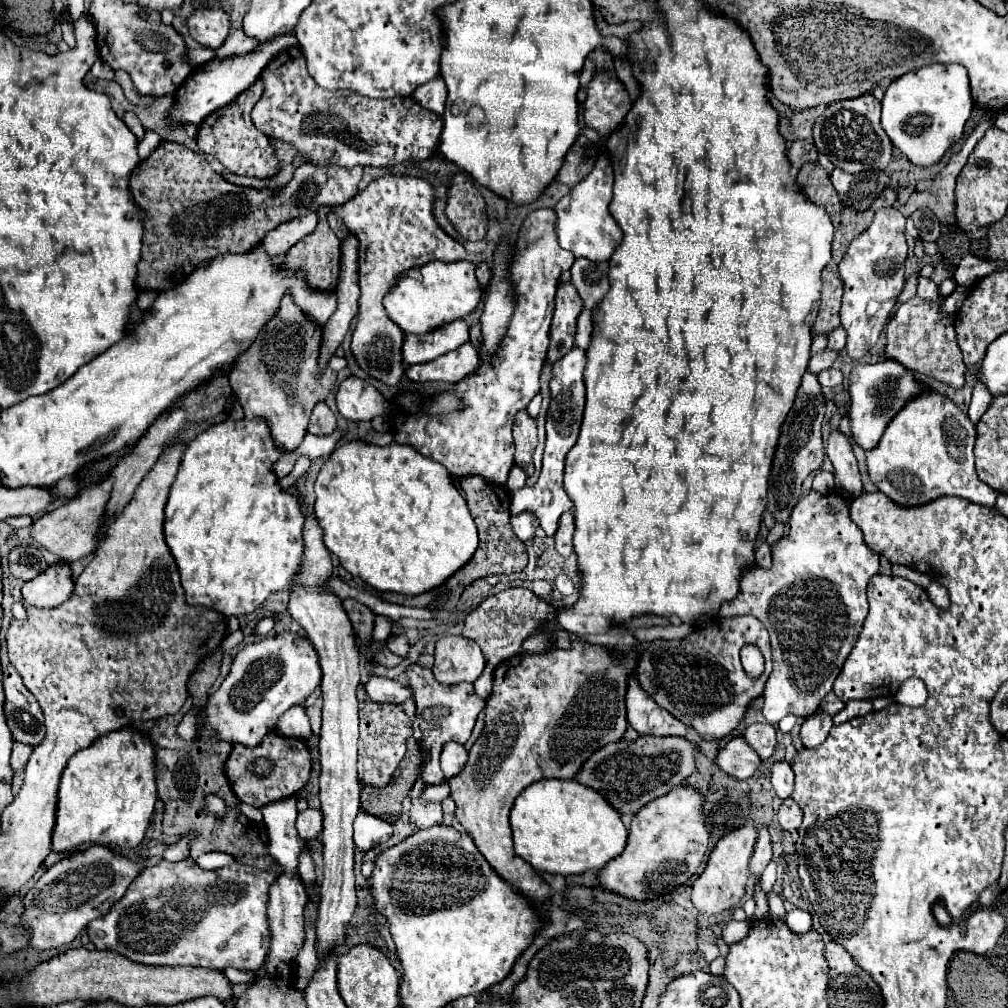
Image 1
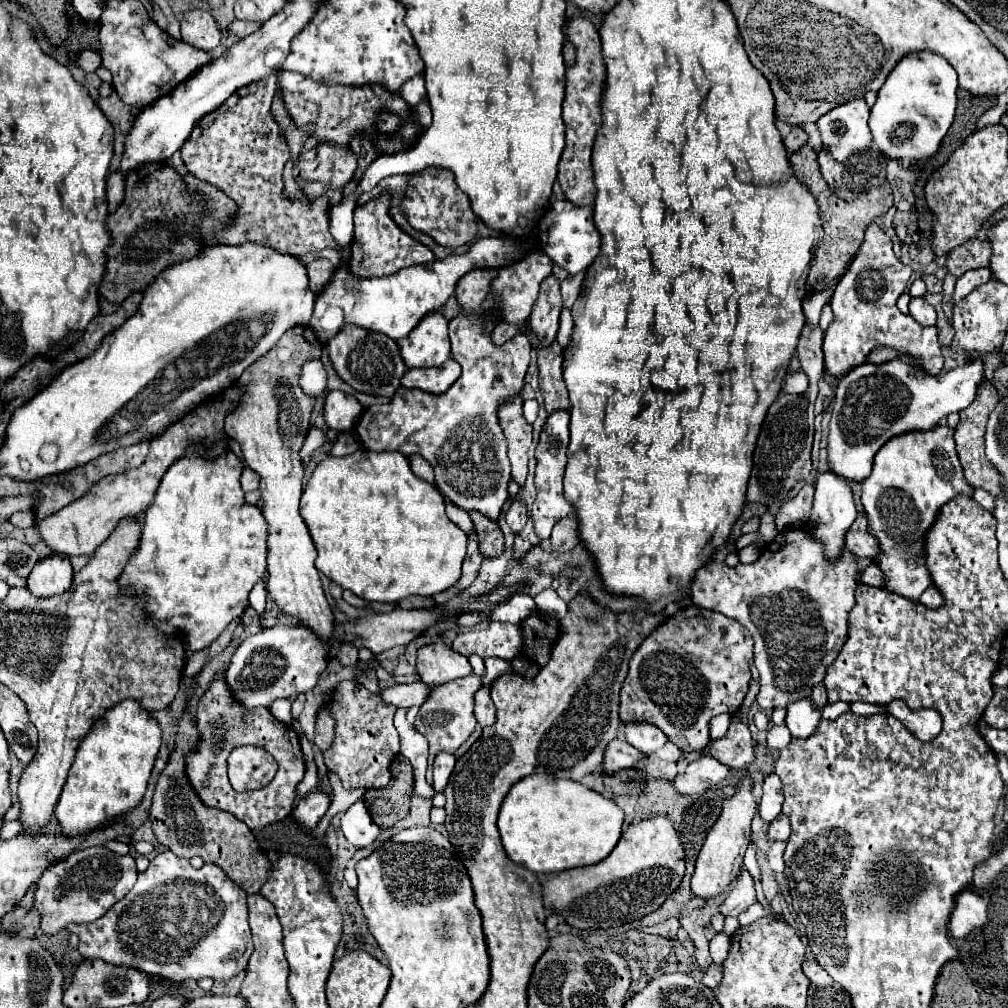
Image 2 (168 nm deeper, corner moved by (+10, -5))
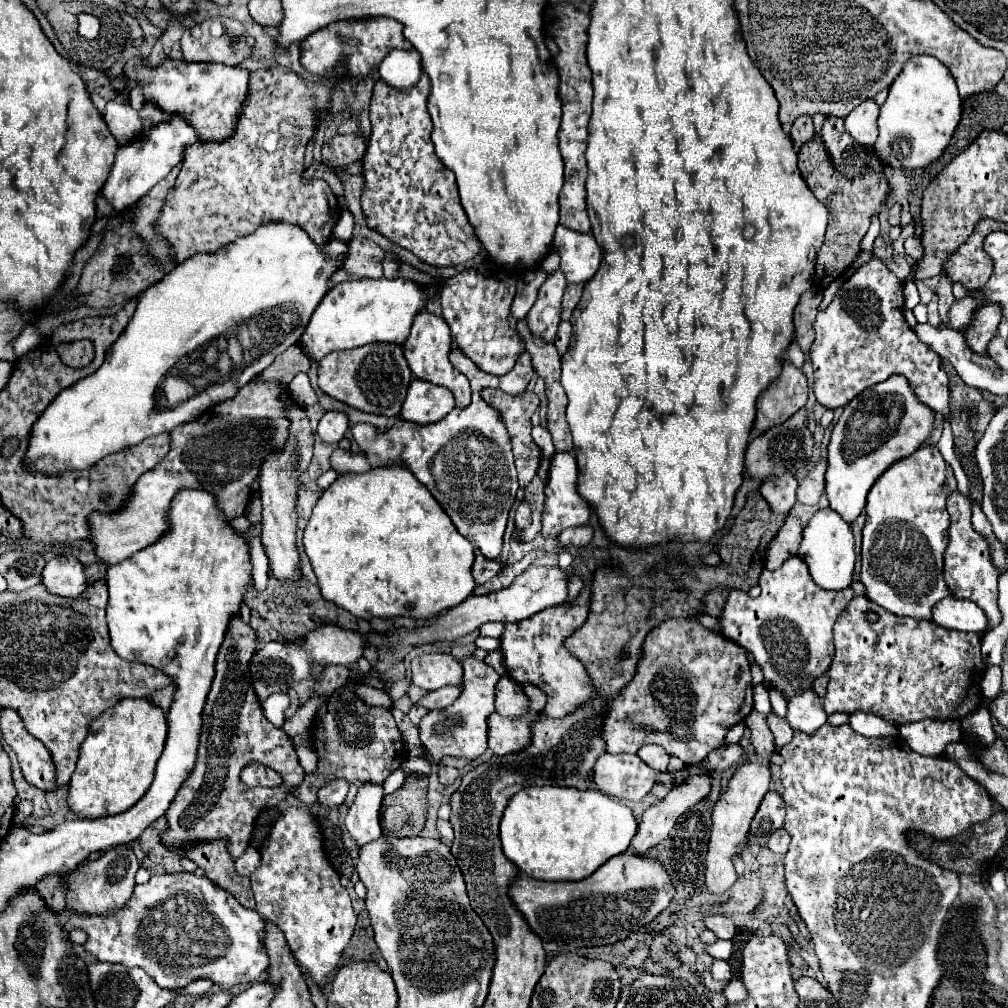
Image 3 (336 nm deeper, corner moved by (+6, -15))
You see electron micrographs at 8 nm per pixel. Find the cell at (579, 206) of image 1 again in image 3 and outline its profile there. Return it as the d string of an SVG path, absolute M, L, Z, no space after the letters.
M557 226L553 238L555 250L561 254L561 272L567 282L587 282L601 264L601 248L591 234L579 234Z

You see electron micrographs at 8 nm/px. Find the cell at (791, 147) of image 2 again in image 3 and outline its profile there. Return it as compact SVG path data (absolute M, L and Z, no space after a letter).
M799 116L795 122L793 122L793 126L791 126L791 138L793 138L793 142L795 142L795 146L799 148L801 144L805 144L815 132L813 132L813 122L811 122L811 118L809 116Z

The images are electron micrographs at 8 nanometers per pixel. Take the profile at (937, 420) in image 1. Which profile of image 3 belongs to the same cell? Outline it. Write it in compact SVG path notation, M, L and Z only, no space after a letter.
M923 446L911 456L893 464L871 488L865 506L865 526L863 526L863 548L861 548L861 584L865 586L865 596L883 606L895 616L909 616L919 620L931 620L933 606L949 596L949 588L943 580L943 552L947 548L947 528L949 514L945 510L947 494L957 488L951 468L941 458L935 446Z

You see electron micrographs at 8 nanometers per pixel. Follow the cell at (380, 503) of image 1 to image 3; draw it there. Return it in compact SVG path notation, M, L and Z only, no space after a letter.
M377 468L363 474L341 474L317 500L303 530L303 546L319 582L321 596L355 618L415 618L427 620L461 604L477 586L471 566L475 550L459 536L437 500L407 468Z

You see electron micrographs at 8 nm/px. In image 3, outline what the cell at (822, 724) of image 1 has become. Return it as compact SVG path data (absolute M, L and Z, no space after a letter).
M811 690L799 692L793 696L787 706L787 722L793 730L801 730L805 734L813 734L827 722L827 714L823 710L823 702Z

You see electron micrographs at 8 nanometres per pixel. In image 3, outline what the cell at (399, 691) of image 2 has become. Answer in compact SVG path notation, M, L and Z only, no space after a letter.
M445 686L435 692L429 692L425 698L421 698L419 704L429 710L443 710L451 706L459 698L459 694L461 694L461 686Z

